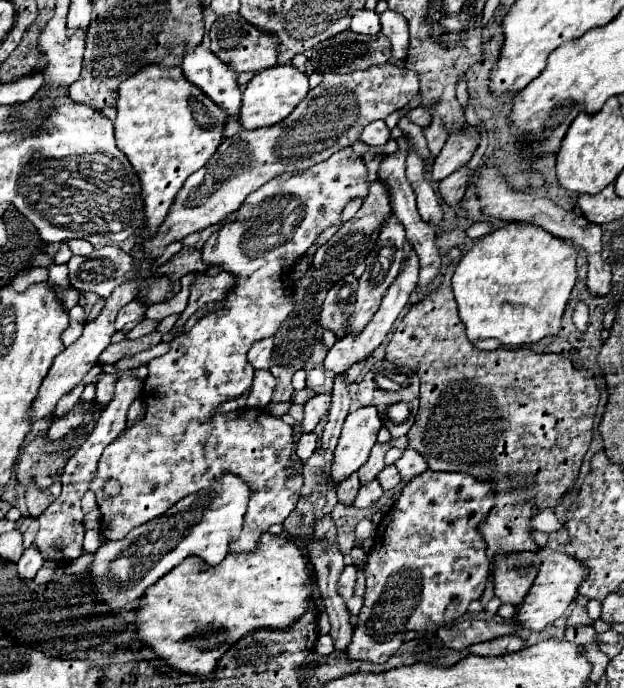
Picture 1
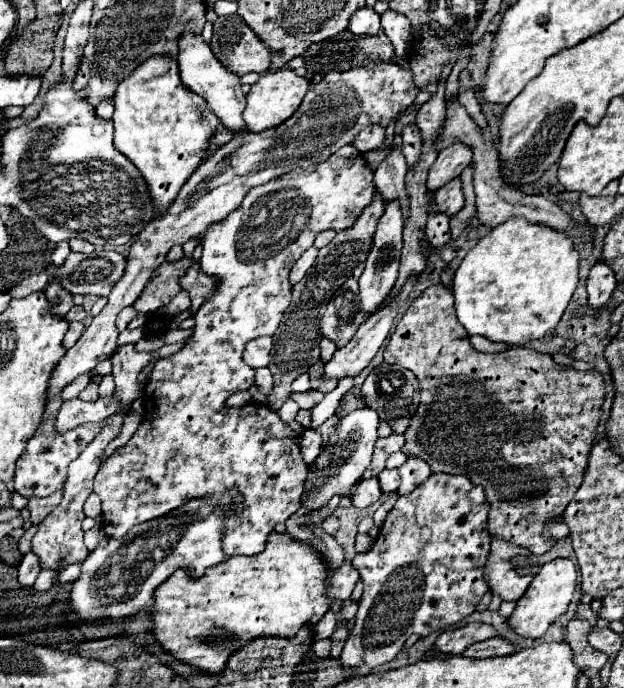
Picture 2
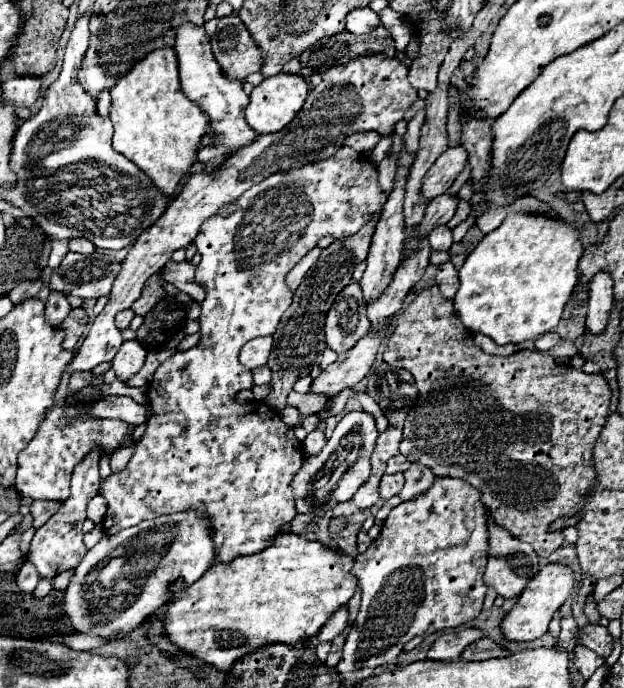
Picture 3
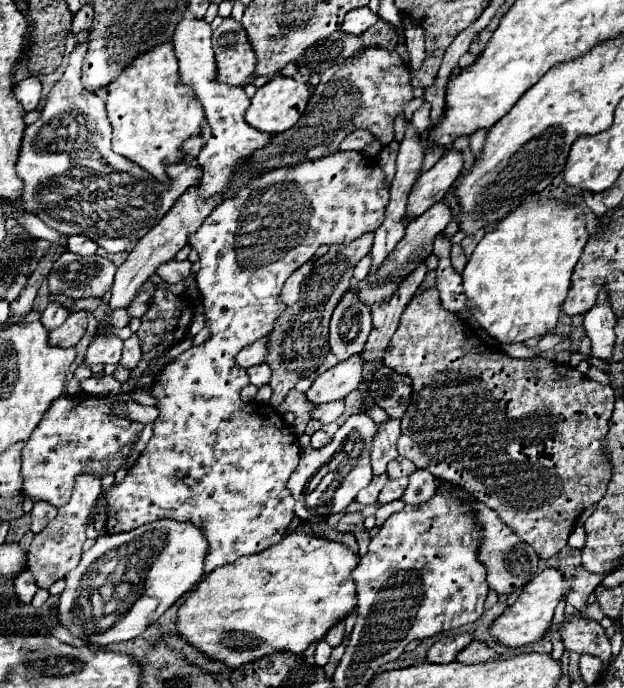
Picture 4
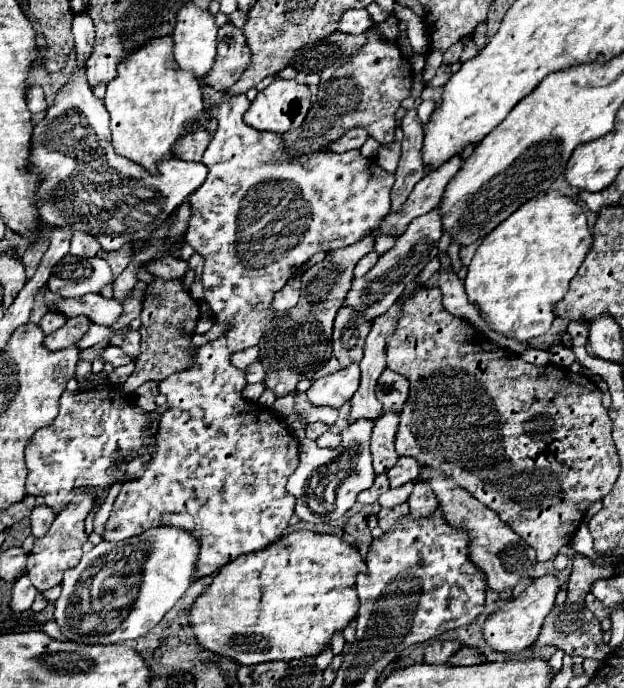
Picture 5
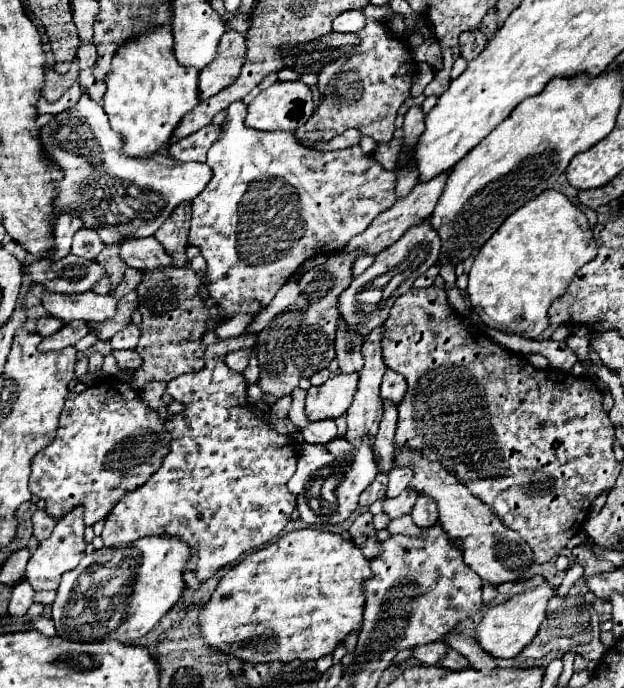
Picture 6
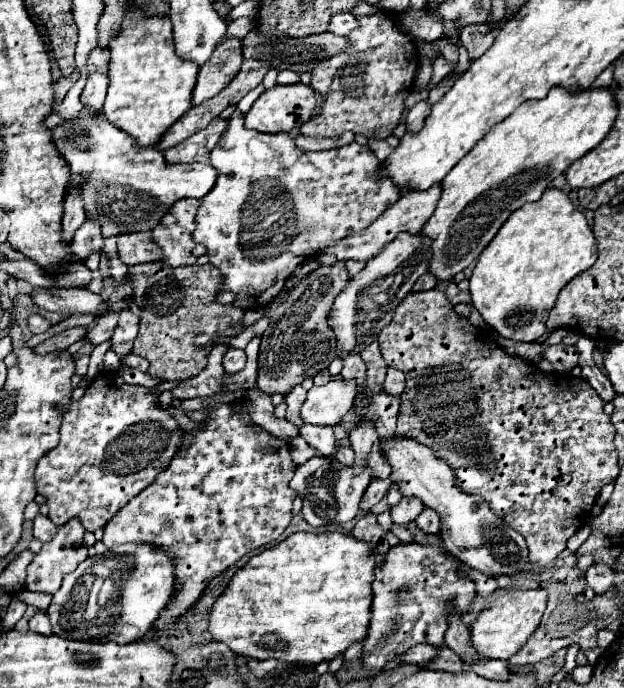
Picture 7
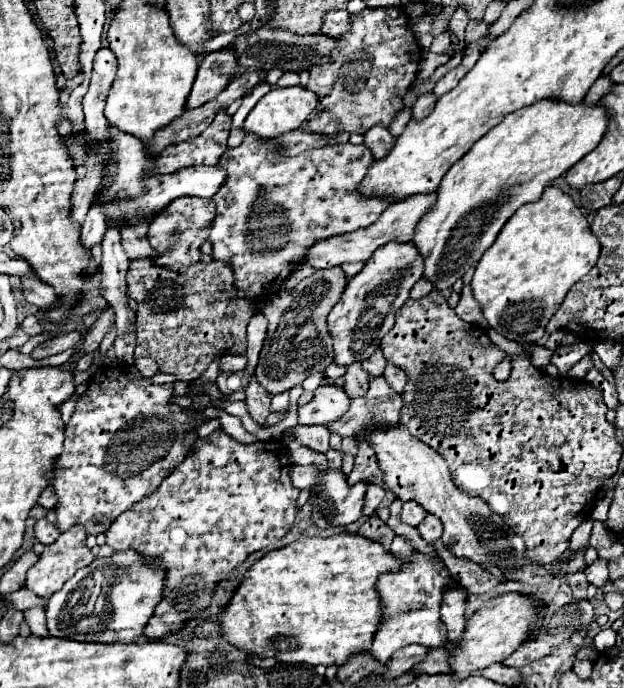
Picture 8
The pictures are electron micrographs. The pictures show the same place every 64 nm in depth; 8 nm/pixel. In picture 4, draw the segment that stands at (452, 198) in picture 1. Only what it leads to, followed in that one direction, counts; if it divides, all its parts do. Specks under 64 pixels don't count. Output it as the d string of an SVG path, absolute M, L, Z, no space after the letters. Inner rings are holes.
M440 200L438 204L428 208L422 216L412 220L408 224L408 228L406 228L404 240L400 240L400 244L396 246L396 260L388 260L388 264L384 264L384 268L380 270L380 280L372 280L374 284L366 284L366 280L356 284L360 300L364 300L364 304L368 304L368 306L374 304L374 302L388 300L394 294L394 290L398 288L398 282L402 282L402 278L406 278L410 272L414 272L414 268L432 254L432 240L434 240L434 236L440 234L450 220L452 220L452 208L448 206L446 200Z

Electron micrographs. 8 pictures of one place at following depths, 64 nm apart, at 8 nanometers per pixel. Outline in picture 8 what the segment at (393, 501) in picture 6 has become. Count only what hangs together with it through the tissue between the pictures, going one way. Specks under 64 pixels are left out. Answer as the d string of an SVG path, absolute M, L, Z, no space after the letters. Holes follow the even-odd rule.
M414 500L404 502L402 512L400 512L400 520L402 520L404 524L418 526L418 524L420 524L420 520L422 520L424 516L426 516L426 512L424 512L424 508L420 508L420 504L416 504Z

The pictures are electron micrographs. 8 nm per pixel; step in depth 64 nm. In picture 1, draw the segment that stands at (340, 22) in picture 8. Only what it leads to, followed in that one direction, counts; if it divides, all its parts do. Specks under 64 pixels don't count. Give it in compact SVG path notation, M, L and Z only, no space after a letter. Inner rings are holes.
M372 10L356 12L352 16L350 30L358 32L358 34L378 34L380 32L380 16L378 16L378 12L372 12Z

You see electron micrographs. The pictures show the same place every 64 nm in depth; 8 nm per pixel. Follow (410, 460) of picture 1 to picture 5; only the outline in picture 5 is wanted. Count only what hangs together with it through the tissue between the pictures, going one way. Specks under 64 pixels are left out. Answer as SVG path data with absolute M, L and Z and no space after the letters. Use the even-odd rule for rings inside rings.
M418 478L418 480L412 482L412 486L414 486L414 490L408 496L410 512L414 516L428 516L428 514L432 514L436 510L436 506L438 506L438 500L436 500L436 494L430 488L430 482Z

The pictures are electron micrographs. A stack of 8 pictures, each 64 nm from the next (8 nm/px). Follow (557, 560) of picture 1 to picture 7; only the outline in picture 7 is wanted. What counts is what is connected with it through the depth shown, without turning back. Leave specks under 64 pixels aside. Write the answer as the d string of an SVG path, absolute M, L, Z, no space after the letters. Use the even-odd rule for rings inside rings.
M544 588L536 590L510 590L490 602L476 622L470 628L474 648L484 656L484 658L498 658L498 660L508 660L512 654L516 654L526 642L528 636L532 636L542 620L544 608L546 608L548 592Z

